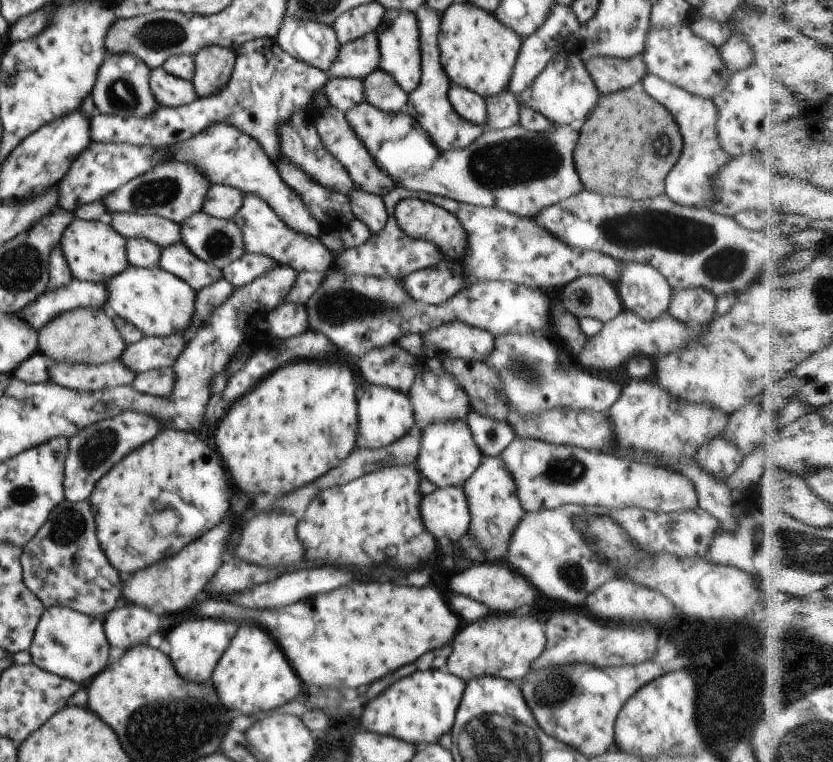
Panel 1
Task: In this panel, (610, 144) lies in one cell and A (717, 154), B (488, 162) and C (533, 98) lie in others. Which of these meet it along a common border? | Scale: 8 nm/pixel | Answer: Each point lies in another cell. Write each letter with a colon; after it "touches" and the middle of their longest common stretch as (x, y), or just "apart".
A: touches (677, 125)
B: touches (574, 162)
C: touches (594, 106)

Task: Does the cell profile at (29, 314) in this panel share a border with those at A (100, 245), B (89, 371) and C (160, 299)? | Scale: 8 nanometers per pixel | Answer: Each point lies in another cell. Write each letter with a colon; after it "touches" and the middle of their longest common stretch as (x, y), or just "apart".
A: touches (89, 281)
B: apart
C: touches (106, 295)

